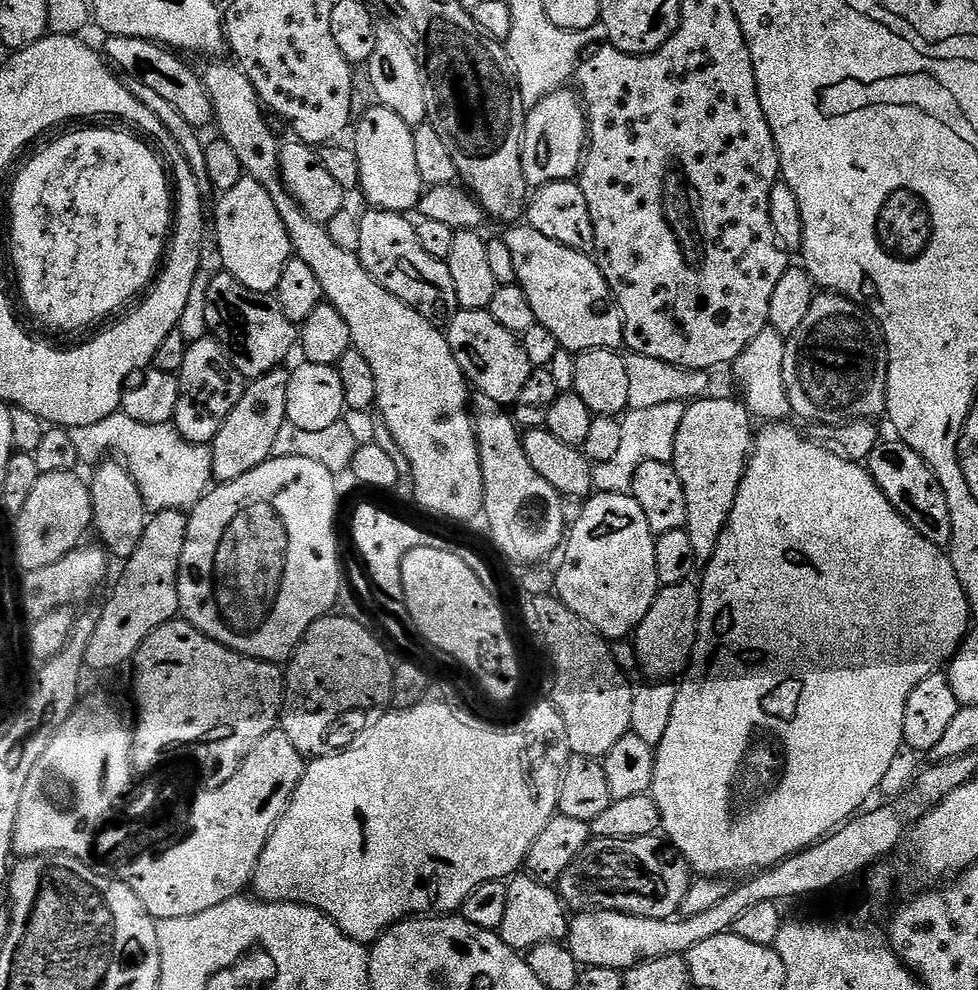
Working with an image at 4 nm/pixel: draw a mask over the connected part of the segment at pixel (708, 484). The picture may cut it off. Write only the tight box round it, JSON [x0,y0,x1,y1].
[671,399,754,566]

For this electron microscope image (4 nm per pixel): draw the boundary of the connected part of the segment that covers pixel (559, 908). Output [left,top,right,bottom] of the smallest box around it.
[498,874,570,954]

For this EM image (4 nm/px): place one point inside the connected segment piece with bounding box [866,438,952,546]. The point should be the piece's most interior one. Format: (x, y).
(899, 471)

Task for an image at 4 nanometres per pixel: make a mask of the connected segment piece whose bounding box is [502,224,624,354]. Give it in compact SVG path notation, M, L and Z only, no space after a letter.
M527 224L507 227L502 238L513 255L517 283L526 290L537 323L554 335L561 349L579 354L591 349L615 351L624 344L624 317L591 255L570 250Z

